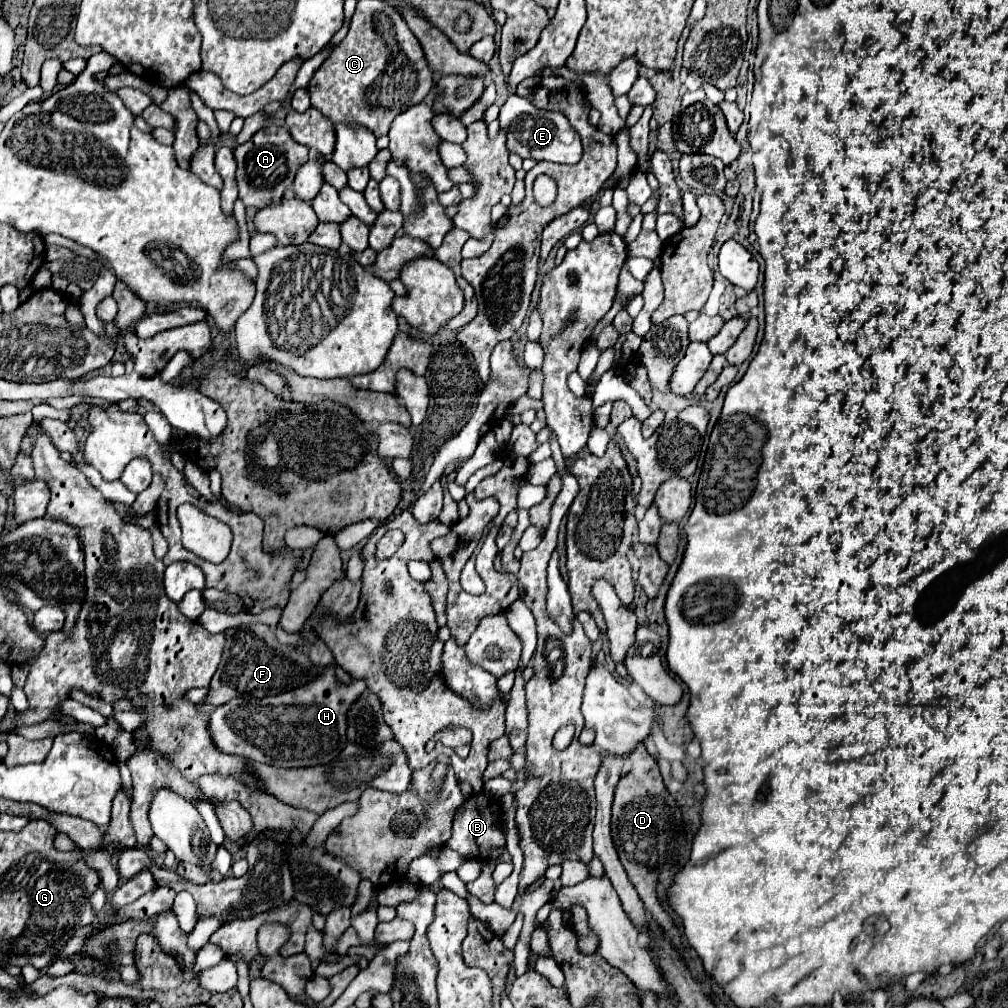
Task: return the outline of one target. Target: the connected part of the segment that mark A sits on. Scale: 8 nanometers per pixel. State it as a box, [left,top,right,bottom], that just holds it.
[234,125,310,209]

